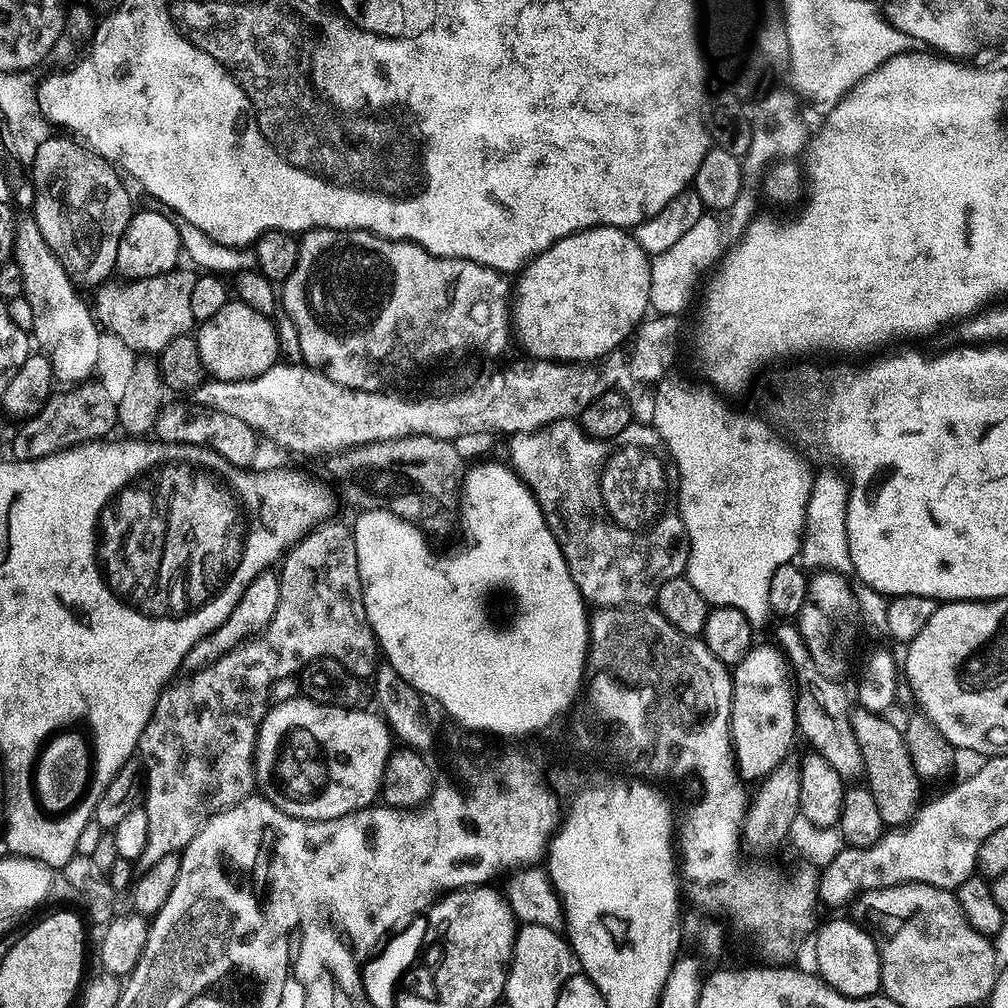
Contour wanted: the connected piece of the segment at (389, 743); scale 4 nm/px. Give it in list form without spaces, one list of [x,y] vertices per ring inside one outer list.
[[[297,694],[293,700],[282,700],[273,703],[264,721],[260,723],[260,729],[256,731],[256,753],[254,755],[254,784],[259,795],[271,802],[275,808],[280,808],[286,814],[290,814],[299,820],[333,820],[342,818],[351,812],[361,812],[363,808],[371,808],[377,803],[380,796],[380,782],[384,776],[385,762],[394,747],[394,737],[385,721],[375,711],[349,710],[338,706],[326,706],[313,700],[306,699],[302,694]]]

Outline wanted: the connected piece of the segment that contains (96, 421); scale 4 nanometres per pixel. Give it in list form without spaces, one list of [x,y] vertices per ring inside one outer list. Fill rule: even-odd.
[[[101,382],[73,383],[65,387],[65,392],[57,391],[49,396],[47,404],[42,406],[42,410],[36,416],[30,416],[19,425],[16,437],[12,440],[11,459],[14,460],[37,460],[46,458],[55,452],[61,452],[67,448],[72,448],[76,444],[87,444],[95,442],[101,438],[108,438],[113,435],[112,427],[117,427],[116,400],[107,393],[107,387]]]

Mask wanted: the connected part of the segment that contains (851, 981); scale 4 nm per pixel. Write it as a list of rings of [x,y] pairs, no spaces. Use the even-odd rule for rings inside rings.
[[[851,918],[828,920],[819,928],[820,925],[814,932],[814,940],[816,936],[814,968],[820,979],[825,980],[830,987],[850,1000],[877,995],[881,991],[880,955],[876,943],[872,940],[872,933]]]

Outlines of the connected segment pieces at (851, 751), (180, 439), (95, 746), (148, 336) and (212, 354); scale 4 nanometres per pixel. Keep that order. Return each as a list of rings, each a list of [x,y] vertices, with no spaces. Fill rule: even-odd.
[[[784,622],[777,630],[779,647],[783,649],[794,673],[796,693],[796,726],[799,735],[805,736],[812,743],[811,747],[819,752],[822,758],[830,764],[833,772],[840,775],[841,781],[856,782],[864,775],[862,750],[858,750],[858,742],[854,738],[854,730],[850,726],[850,703],[844,688],[833,677],[822,674],[810,652],[806,650],[804,639],[795,623]],[[857,779],[857,780],[856,780]],[[852,780],[852,781],[848,781]]]
[[[176,400],[165,403],[156,418],[156,426],[154,436],[157,441],[166,444],[203,444],[209,448],[213,448],[218,454],[222,454],[230,463],[239,468],[251,469],[252,464],[256,460],[256,440],[258,441],[258,433],[250,426],[246,426],[246,422],[242,422],[242,418],[234,418],[234,414],[222,414],[222,410],[214,408],[205,408],[195,402],[187,404],[184,400]]]
[[[84,712],[84,716],[72,716],[72,720],[56,724],[56,728],[48,728],[48,732],[40,736],[36,752],[32,752],[32,764],[28,764],[28,800],[32,800],[32,808],[36,808],[36,816],[32,816],[32,820],[44,820],[44,824],[60,824],[60,820],[68,820],[68,816],[72,816],[72,812],[92,796],[96,764],[100,764],[100,740],[96,740],[96,724],[92,724],[92,716],[88,716],[88,712]]]
[[[177,266],[171,272],[147,276],[141,280],[133,281],[128,285],[105,282],[95,289],[96,304],[94,302],[94,315],[101,329],[122,338],[123,342],[133,349],[136,354],[160,354],[165,346],[174,338],[185,335],[193,327],[194,321],[190,314],[190,294],[194,291],[194,282],[197,273],[191,267]]]
[[[239,302],[222,306],[214,318],[203,321],[195,329],[194,335],[205,369],[218,380],[252,380],[270,370],[282,352],[275,323],[258,314],[258,310]]]

